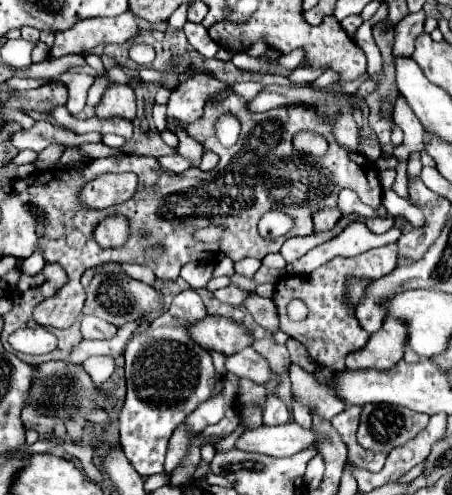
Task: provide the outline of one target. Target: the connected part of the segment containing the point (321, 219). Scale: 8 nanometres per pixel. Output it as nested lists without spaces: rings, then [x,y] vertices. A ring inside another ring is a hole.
[[[338,206],[318,210],[318,212],[312,214],[312,218],[314,218],[314,228],[318,230],[318,226],[334,226],[334,224],[340,220],[340,216],[342,216],[342,212],[340,212]]]

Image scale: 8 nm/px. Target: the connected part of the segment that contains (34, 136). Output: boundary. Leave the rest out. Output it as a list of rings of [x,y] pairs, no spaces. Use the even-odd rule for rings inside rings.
[[[46,120],[36,122],[30,130],[20,130],[14,134],[12,144],[18,150],[34,150],[34,152],[42,152],[44,148],[52,146],[52,144],[60,144],[60,146],[78,146],[84,143],[98,143],[101,142],[102,136],[97,132],[86,134],[74,134],[66,128],[54,126]]]

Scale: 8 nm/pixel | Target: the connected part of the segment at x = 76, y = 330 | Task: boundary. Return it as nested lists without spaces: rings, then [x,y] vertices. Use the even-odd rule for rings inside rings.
[[[70,326],[68,330],[56,330],[56,328],[48,328],[48,330],[58,338],[58,346],[56,346],[56,350],[52,350],[50,354],[44,356],[44,362],[48,362],[48,360],[66,360],[68,354],[72,352],[72,348],[82,342],[80,326]]]

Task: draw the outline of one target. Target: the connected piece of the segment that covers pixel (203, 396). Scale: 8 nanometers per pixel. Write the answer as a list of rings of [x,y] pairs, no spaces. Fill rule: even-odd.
[[[182,290],[174,296],[170,308],[146,330],[136,332],[126,346],[128,394],[120,410],[120,444],[140,476],[164,472],[164,456],[174,428],[214,394],[216,370],[212,356],[194,344],[186,332],[188,324],[204,316],[202,298],[194,290]]]

